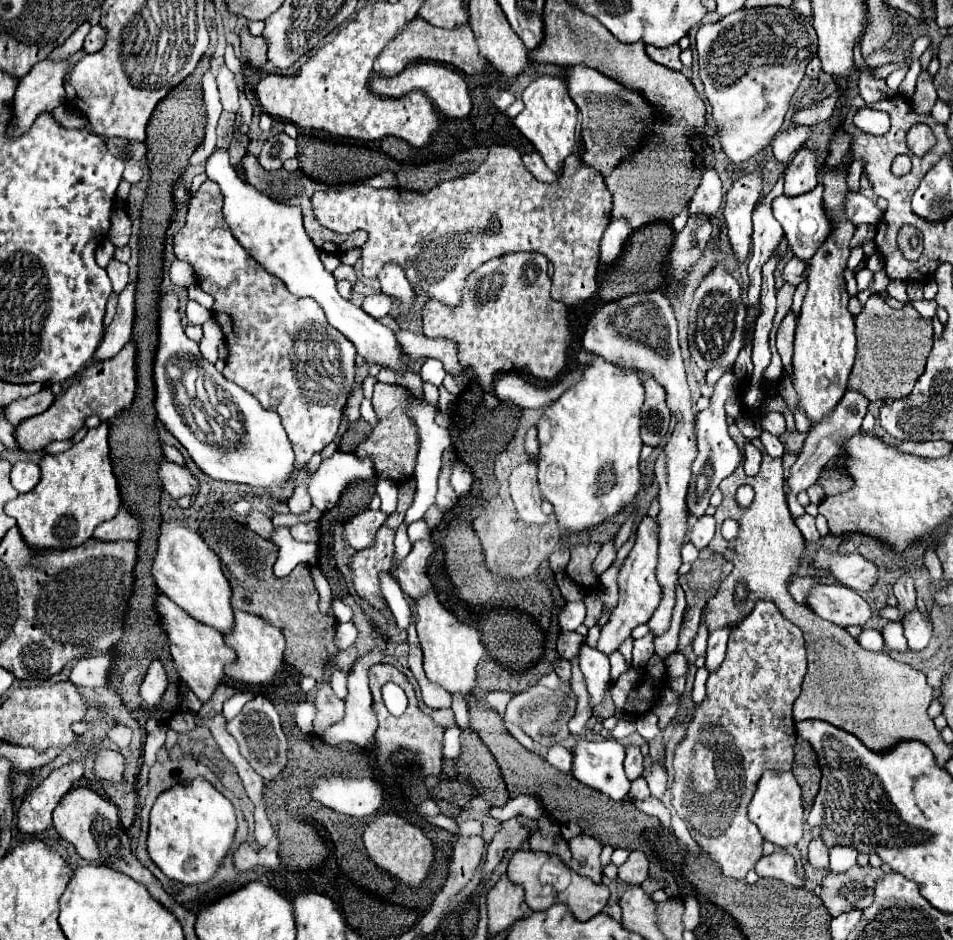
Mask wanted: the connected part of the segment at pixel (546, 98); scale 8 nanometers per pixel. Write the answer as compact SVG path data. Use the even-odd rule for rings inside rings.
M540 76L530 82L530 86L522 94L522 100L526 106L514 118L514 126L532 142L532 146L542 156L546 166L552 172L560 172L566 156L572 154L576 142L574 134L576 134L576 116L578 116L578 108L568 96L566 82L554 76Z

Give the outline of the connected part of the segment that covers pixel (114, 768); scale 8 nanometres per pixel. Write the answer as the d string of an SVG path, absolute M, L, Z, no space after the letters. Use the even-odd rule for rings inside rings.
M96 748L96 774L106 782L118 782L124 772L124 756L120 752L112 752L106 748Z

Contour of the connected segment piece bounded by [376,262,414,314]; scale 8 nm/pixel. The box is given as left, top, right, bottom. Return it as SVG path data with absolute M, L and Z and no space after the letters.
M388 262L382 266L382 270L378 272L376 278L380 282L382 292L396 298L400 312L404 312L404 314L410 312L410 308L414 304L414 292L412 292L412 286L410 286L404 270L398 264Z

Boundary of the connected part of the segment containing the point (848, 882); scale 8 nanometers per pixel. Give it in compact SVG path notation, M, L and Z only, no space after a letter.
M852 866L848 872L836 874L832 870L826 870L822 878L822 902L828 908L832 916L838 916L842 912L854 910L854 908L866 908L870 906L870 900L874 900L874 880L882 876L882 868L868 866Z

